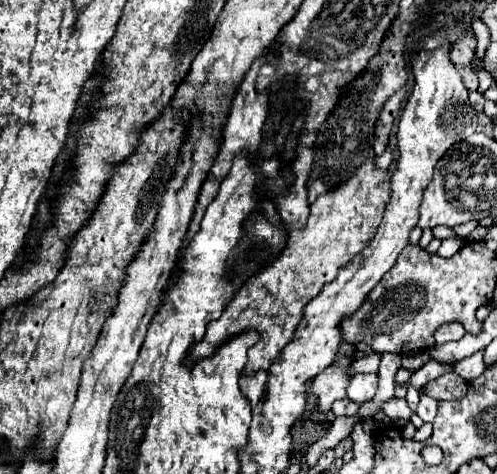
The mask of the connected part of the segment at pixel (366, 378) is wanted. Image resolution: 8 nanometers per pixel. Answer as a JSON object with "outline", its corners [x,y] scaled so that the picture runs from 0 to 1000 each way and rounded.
{"outline":[[[712,789],[700,814],[700,840],[712,848],[740,848],[757,831],[757,793],[753,789]]]}

